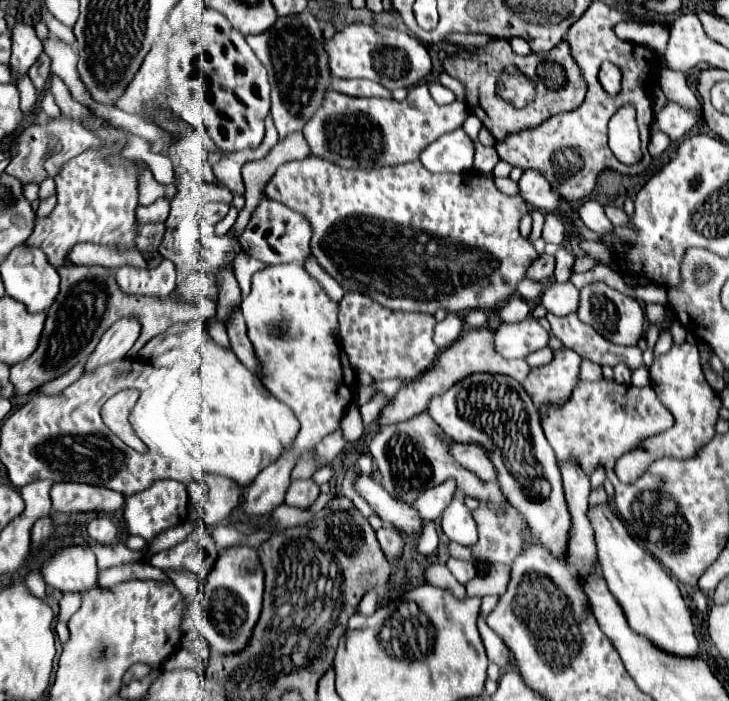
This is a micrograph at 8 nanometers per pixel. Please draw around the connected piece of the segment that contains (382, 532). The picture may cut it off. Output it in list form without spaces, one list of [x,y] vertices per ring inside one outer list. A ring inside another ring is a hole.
[[[384,526],[384,528],[380,528],[376,532],[376,536],[378,536],[378,542],[380,542],[380,546],[382,546],[382,550],[384,550],[384,554],[388,558],[394,558],[398,552],[402,552],[404,540],[402,540],[402,536],[394,528]]]

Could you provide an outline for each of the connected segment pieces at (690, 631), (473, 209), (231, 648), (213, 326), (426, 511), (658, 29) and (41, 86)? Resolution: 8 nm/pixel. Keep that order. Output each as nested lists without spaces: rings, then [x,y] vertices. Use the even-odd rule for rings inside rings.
[[[608,506],[592,508],[588,518],[596,534],[598,568],[610,592],[622,606],[630,628],[666,654],[678,658],[698,658],[700,648],[692,624],[692,612],[670,574],[660,566],[660,562],[656,562],[654,556],[648,554],[648,560],[644,560],[646,552],[632,540],[620,518]]]
[[[316,154],[306,156],[304,160],[292,160],[282,166],[278,166],[276,174],[272,180],[264,184],[264,194],[290,206],[292,210],[300,210],[312,224],[312,242],[310,250],[318,264],[346,290],[346,292],[360,292],[370,296],[372,300],[380,302],[386,308],[392,310],[404,310],[404,312],[428,312],[434,314],[438,308],[448,310],[448,312],[462,312],[462,310],[472,310],[472,308],[482,308],[482,310],[494,310],[496,306],[504,304],[514,292],[520,280],[526,278],[528,266],[540,256],[534,246],[520,236],[518,232],[518,222],[522,216],[528,214],[528,204],[520,196],[506,196],[502,194],[492,178],[484,178],[474,172],[464,172],[464,174],[434,174],[428,172],[420,160],[416,162],[406,162],[398,166],[380,166],[380,168],[340,168],[338,164],[324,160]]]
[[[232,546],[220,552],[208,584],[204,586],[204,612],[198,624],[200,634],[208,640],[216,654],[238,654],[252,638],[252,630],[262,612],[264,594],[264,570],[254,548]]]
[[[212,318],[212,320],[208,320],[208,330],[210,330],[210,336],[212,336],[214,340],[218,340],[218,344],[220,344],[220,346],[230,348],[230,340],[228,340],[226,328],[224,328],[224,326],[220,326],[214,318]]]
[[[448,478],[444,480],[442,484],[426,490],[416,502],[414,506],[418,508],[420,512],[420,518],[424,522],[428,520],[438,520],[442,516],[442,512],[448,508],[448,504],[452,502],[456,494],[456,480],[454,478]]]
[[[624,20],[614,26],[614,32],[618,38],[628,40],[632,44],[646,46],[656,54],[662,54],[668,42],[668,28],[662,24],[636,24],[636,22]]]
[[[42,52],[40,56],[38,56],[38,60],[32,64],[32,68],[28,70],[28,76],[32,78],[32,82],[34,82],[34,86],[38,88],[38,94],[42,94],[44,90],[46,90],[46,86],[48,86],[48,78],[50,78],[50,56],[46,54],[46,52]]]

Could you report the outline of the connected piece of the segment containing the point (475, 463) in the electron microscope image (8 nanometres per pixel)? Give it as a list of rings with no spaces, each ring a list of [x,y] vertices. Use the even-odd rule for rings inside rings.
[[[452,444],[452,454],[464,468],[474,472],[480,480],[484,480],[484,482],[496,480],[498,472],[496,472],[492,460],[488,458],[488,452],[482,450],[480,446],[476,446],[476,444]]]

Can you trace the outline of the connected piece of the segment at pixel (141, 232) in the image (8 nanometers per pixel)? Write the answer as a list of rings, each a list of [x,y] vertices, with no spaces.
[[[136,220],[136,248],[140,248],[142,252],[156,252],[156,248],[162,242],[162,234],[164,234],[164,224],[160,222],[148,222],[142,224]]]

